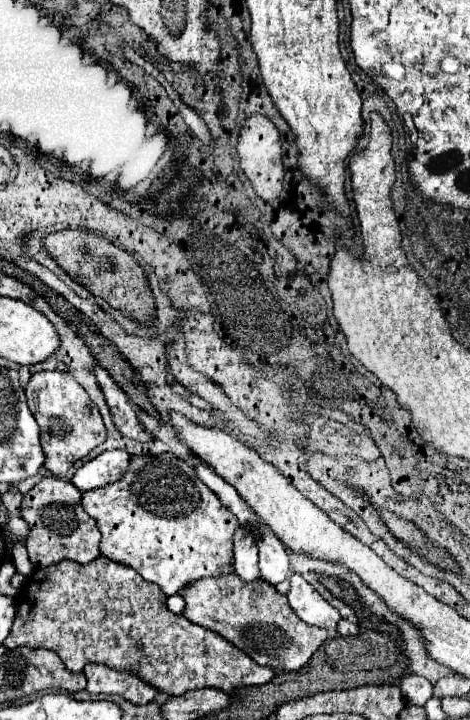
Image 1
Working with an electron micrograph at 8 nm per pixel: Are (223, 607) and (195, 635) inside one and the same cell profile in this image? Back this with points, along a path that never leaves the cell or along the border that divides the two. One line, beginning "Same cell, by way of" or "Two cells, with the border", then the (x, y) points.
Two cells, with the border (183, 615), (189, 622), (216, 632), (219, 636), (225, 638), (227, 642), (231, 642), (233, 646), (248, 654), (257, 664), (270, 666), (274, 670)

